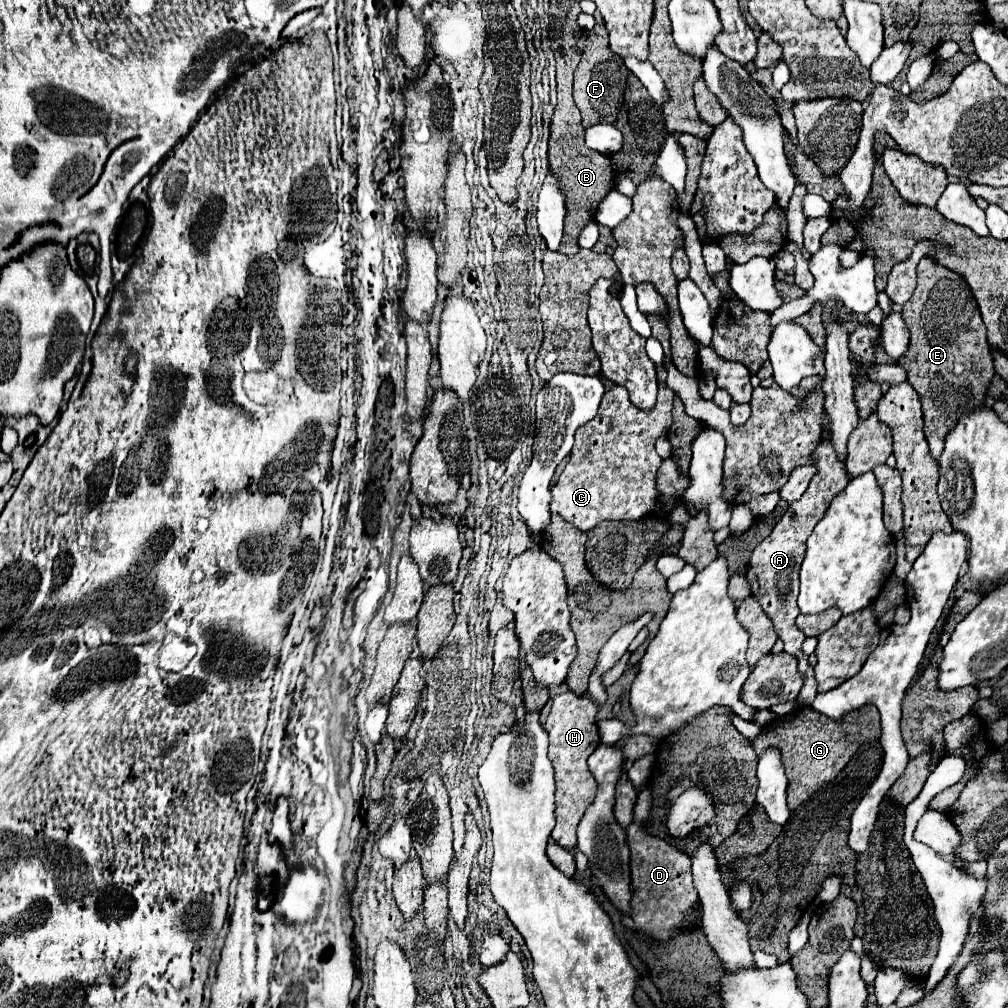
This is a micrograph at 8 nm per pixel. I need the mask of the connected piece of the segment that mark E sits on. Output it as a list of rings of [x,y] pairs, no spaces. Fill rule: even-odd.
[[[925,256],[919,262],[917,288],[903,304],[901,316],[911,332],[911,344],[907,356],[903,356],[899,364],[907,370],[907,380],[921,398],[925,438],[933,460],[939,462],[943,440],[947,432],[955,428],[959,416],[985,404],[987,388],[995,374],[985,324],[977,300],[971,296],[971,288],[967,288],[967,280],[957,272],[943,268],[931,256]]]

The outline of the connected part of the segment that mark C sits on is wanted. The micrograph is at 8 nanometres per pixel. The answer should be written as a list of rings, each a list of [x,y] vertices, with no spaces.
[[[613,386],[607,390],[597,416],[575,432],[569,462],[551,488],[551,512],[563,516],[581,532],[589,532],[603,520],[641,520],[653,512],[655,480],[661,466],[655,440],[669,430],[671,408],[673,392],[667,386],[659,386],[657,404],[649,412],[635,408],[625,388]]]

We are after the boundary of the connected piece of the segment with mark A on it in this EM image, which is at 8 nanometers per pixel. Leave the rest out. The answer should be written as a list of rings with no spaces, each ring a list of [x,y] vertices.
[[[823,412],[821,428],[823,428],[821,442],[817,444],[815,452],[811,454],[811,458],[815,460],[813,466],[817,468],[817,474],[813,476],[807,492],[797,502],[789,504],[789,510],[775,524],[773,532],[761,544],[755,546],[755,550],[751,554],[749,568],[747,568],[747,578],[751,582],[753,596],[757,598],[757,602],[765,610],[765,614],[771,618],[777,636],[785,642],[785,650],[793,650],[793,654],[797,658],[801,656],[799,654],[799,642],[805,640],[805,634],[801,630],[797,630],[797,626],[795,626],[795,618],[799,616],[797,594],[799,594],[800,586],[799,571],[803,556],[805,556],[805,548],[807,548],[805,542],[807,542],[809,534],[813,532],[815,524],[827,512],[831,498],[839,490],[843,490],[851,480],[851,476],[845,470],[845,462],[835,456],[835,448],[831,448],[831,442],[827,440],[827,414],[825,412]]]

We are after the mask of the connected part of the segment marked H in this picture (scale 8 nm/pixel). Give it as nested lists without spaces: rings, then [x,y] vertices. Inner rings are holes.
[[[565,690],[553,698],[553,706],[545,724],[549,734],[549,760],[553,762],[555,770],[555,818],[557,824],[553,828],[553,838],[563,848],[571,850],[577,844],[575,830],[579,820],[585,814],[585,808],[597,796],[597,782],[587,768],[587,756],[599,746],[599,732],[597,732],[597,706],[589,696],[577,696],[571,690]]]

